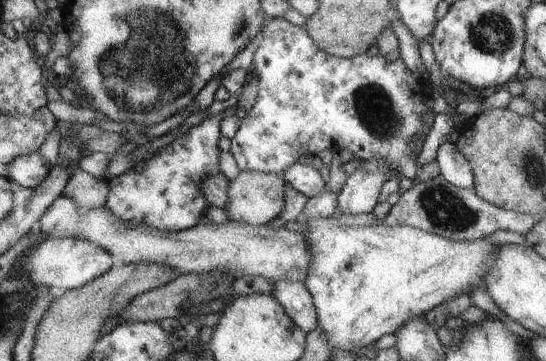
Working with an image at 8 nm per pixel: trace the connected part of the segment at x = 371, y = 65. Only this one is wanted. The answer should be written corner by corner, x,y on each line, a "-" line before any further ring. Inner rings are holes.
273,18
262,31
262,40
254,52
252,72
258,77
258,96
239,129
229,139
230,152
240,171
260,171
281,174
299,160
301,155
316,155
329,149
338,153
349,149
356,159
365,162
383,160
397,172
398,177
419,177
417,156
424,144
424,115
431,111
425,107
427,95
415,91
416,75
407,69
403,60
385,59
365,52
352,58
340,58
323,51
304,26
296,26
285,18

